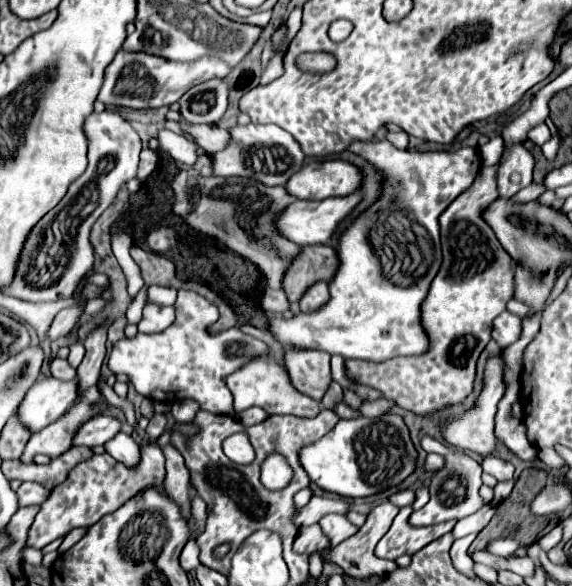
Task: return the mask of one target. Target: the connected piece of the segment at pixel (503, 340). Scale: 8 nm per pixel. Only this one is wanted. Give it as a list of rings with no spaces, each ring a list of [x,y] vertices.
[[[503,311],[501,315],[495,317],[491,337],[497,341],[497,345],[501,349],[515,343],[519,339],[519,335],[521,335],[521,317],[517,317],[509,311]]]

